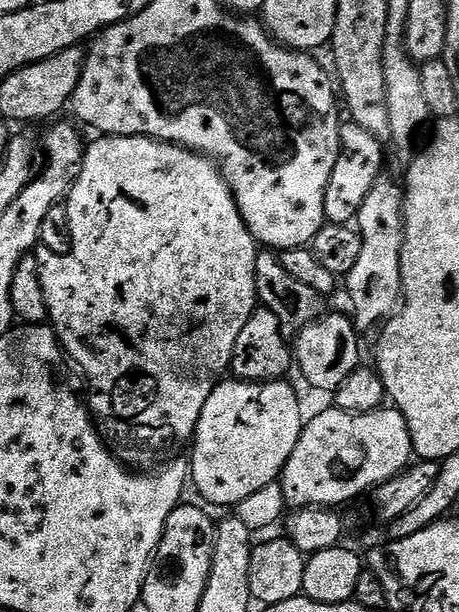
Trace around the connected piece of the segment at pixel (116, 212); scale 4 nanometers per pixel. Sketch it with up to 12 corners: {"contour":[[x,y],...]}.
{"contour":[[89,144],[49,326],[123,464],[193,440],[260,250],[213,159]]}

